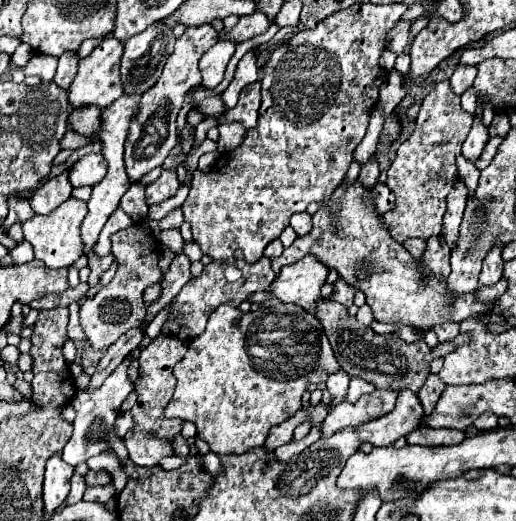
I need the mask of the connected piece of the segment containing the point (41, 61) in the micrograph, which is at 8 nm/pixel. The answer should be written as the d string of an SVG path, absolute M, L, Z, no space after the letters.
M36 53L30 59L30 63L24 67L24 73L26 75L38 75L42 81L52 81L54 73L56 73L56 65L58 65L58 57Z

